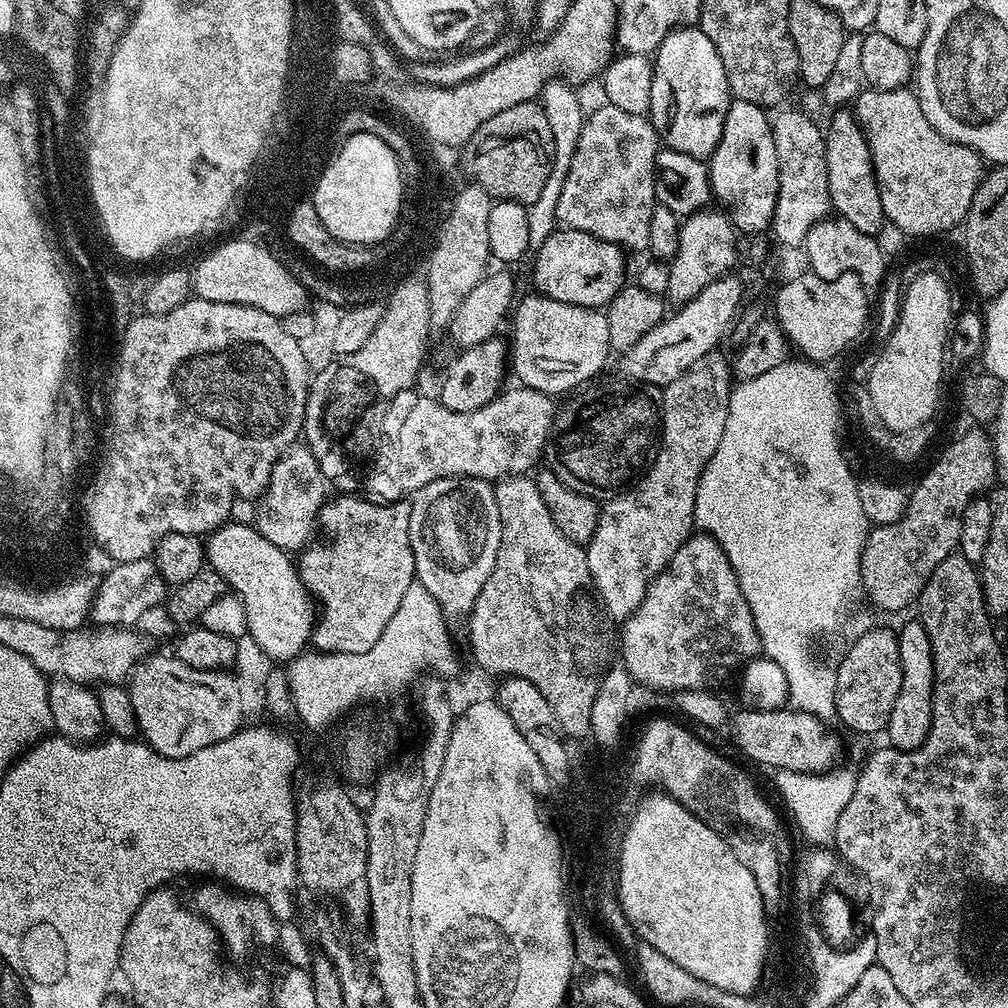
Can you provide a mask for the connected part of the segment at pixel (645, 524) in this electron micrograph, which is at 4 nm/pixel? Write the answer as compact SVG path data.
M715 350L663 389L660 449L642 479L601 507L598 530L586 545L593 589L609 617L623 622L642 602L650 582L694 532L694 498L706 462L714 458L734 387L729 357Z

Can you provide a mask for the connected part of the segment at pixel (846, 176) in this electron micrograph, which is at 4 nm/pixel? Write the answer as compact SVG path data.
M849 107L835 109L831 116L830 124L828 128L826 126L824 132L824 145L826 146L827 182L833 211L867 236L879 235L886 221L869 144L865 140L855 113Z

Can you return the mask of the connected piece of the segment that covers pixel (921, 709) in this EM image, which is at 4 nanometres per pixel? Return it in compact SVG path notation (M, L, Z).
M912 618L896 632L898 658L902 662L902 690L894 698L894 710L890 710L890 722L886 729L887 743L902 751L912 752L926 738L932 721L932 691L934 690L934 654L930 650L930 637L920 625L919 619Z

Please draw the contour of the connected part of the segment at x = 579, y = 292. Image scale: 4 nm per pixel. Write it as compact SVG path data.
M561 227L559 231L550 233L536 252L536 261L532 264L535 291L558 302L603 309L625 287L625 249L602 238L594 238L594 234L586 234L582 230Z

